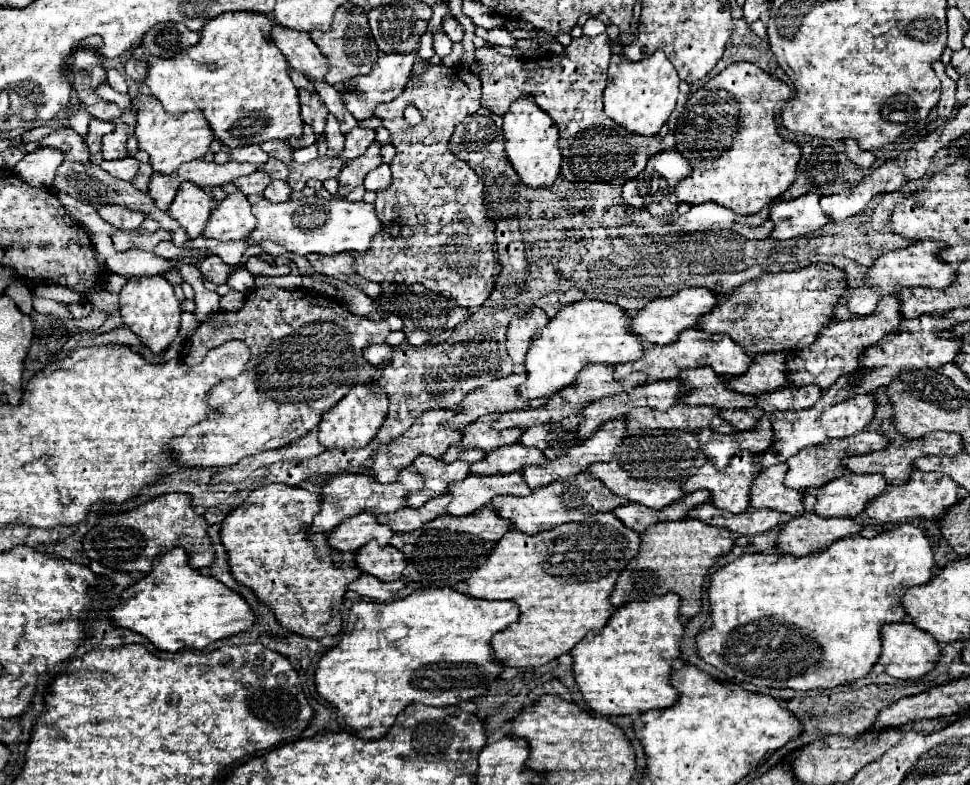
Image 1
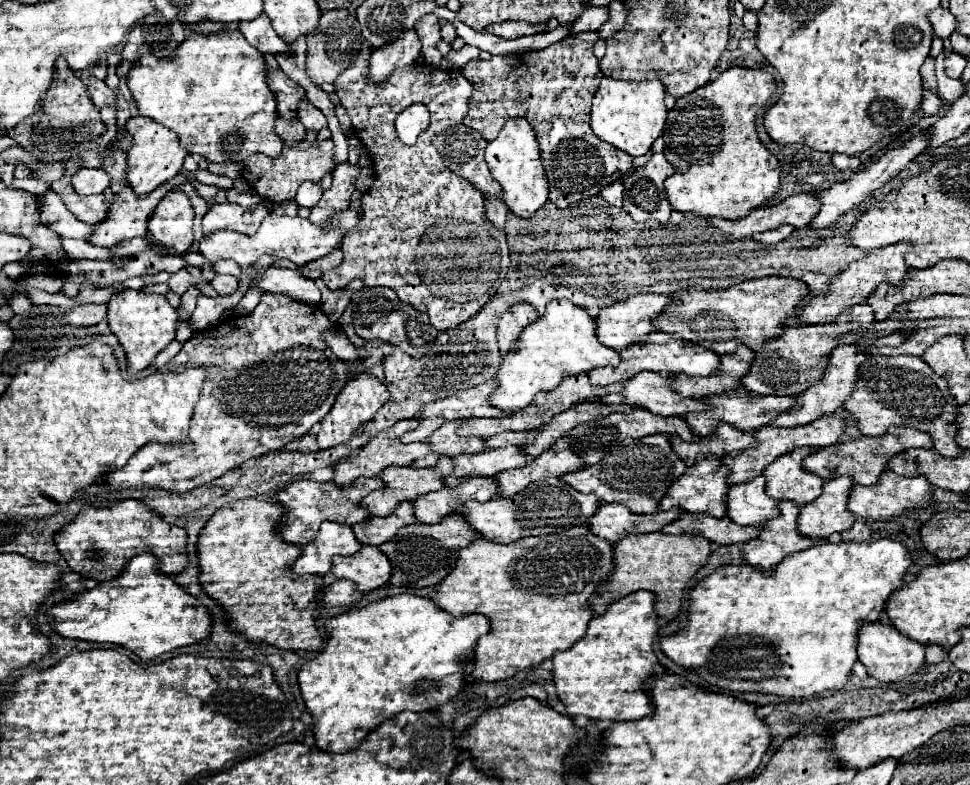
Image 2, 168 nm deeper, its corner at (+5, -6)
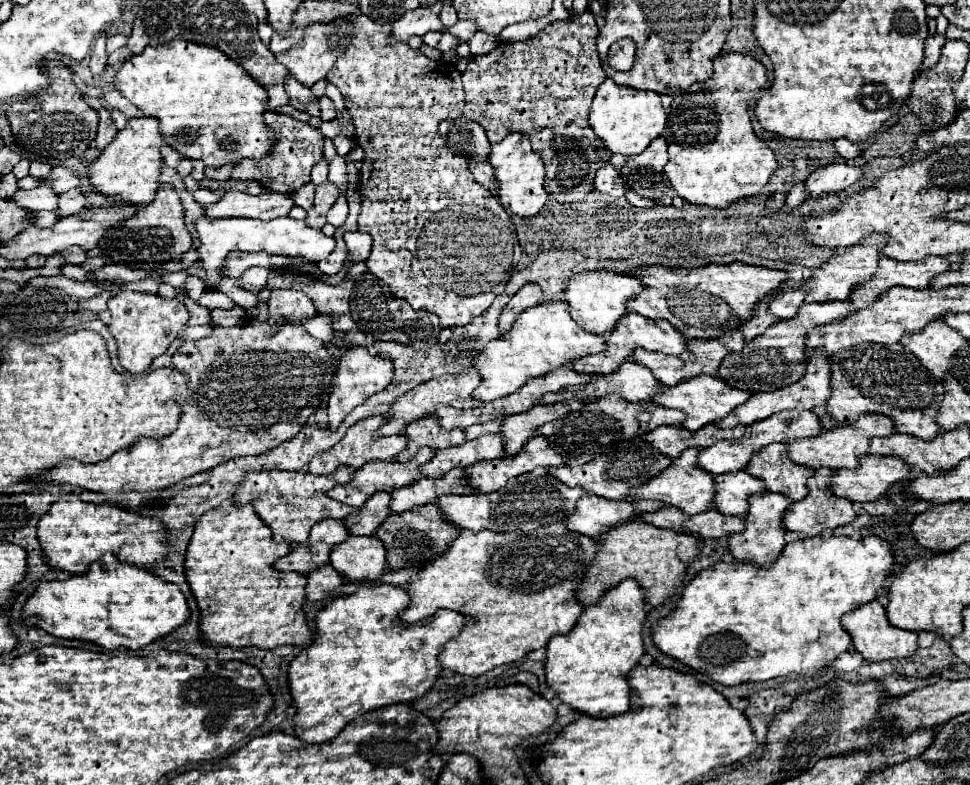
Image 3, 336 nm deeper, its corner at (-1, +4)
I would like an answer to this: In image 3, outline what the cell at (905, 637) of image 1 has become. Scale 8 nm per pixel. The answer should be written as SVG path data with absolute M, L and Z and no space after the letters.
M873 600L869 604L863 604L855 608L853 612L847 612L843 618L843 628L849 632L853 650L859 652L869 662L881 662L881 660L893 660L893 658L907 658L917 650L917 634L909 630L893 628L885 616L885 608Z

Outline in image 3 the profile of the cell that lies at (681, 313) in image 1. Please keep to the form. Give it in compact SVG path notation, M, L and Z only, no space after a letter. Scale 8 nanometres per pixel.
M587 270L587 272L579 272L569 278L569 282L563 290L563 300L569 304L571 318L583 330L605 336L613 330L617 320L623 314L627 314L627 308L625 308L627 300L629 300L629 296L637 294L639 290L643 290L643 286L641 286L641 280L635 276L625 276L625 274L615 274L615 272L605 272L605 270L597 270L597 272Z

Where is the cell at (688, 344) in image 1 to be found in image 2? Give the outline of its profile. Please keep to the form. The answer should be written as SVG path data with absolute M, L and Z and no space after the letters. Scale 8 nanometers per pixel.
M653 332L647 340L645 346L629 346L621 350L621 364L617 368L605 366L605 368L593 368L589 372L591 384L597 386L609 386L613 382L623 382L629 380L629 376L637 376L637 372L651 370L659 374L687 374L687 376L709 376L717 374L721 368L721 356L703 348L701 344L693 344L687 340L675 340L667 332Z

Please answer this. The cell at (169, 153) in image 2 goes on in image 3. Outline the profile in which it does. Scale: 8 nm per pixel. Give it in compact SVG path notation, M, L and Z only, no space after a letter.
M133 118L127 126L113 138L113 142L89 164L87 178L95 192L111 196L113 202L127 202L133 206L147 206L155 198L159 188L159 176L163 160L159 148L165 144L165 138L159 130L159 120L155 118Z

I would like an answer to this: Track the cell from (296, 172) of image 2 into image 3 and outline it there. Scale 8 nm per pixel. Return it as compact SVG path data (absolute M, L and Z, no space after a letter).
M271 110L265 112L265 122L271 126L271 130L275 130L275 146L271 148L271 154L261 160L243 160L233 168L231 180L257 180L271 192L293 194L309 182L311 168L323 158L323 134L305 122Z

